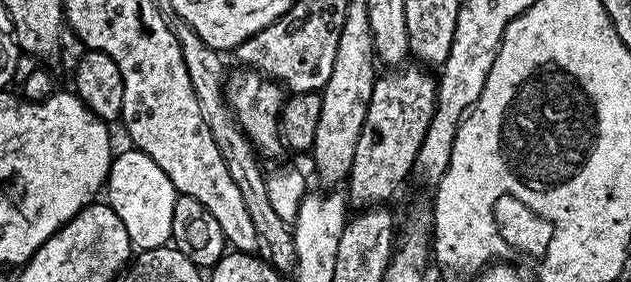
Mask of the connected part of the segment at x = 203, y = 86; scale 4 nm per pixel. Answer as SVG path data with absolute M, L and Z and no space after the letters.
M182 21L174 24L173 30L181 47L181 57L185 61L185 69L189 73L189 81L193 85L193 93L197 93L197 105L201 105L201 117L205 117L205 125L209 125L209 133L213 133L213 141L217 141L217 150L221 152L221 161L225 161L225 169L229 169L229 177L233 177L233 185L241 192L245 200L245 209L250 220L255 215L263 215L263 211L272 211L267 192L268 176L263 175L259 168L261 162L257 149L252 146L248 137L239 128L238 121L227 103L225 94L225 70L223 71L224 56L213 50L187 23Z

